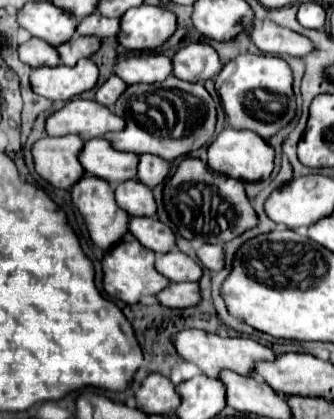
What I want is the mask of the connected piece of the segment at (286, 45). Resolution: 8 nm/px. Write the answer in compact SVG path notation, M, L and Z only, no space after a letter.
M254 19L246 33L250 35L250 39L254 41L254 45L268 55L294 55L294 57L304 57L306 53L312 51L312 43L294 33L292 29L280 27L276 23L272 23L270 19Z

